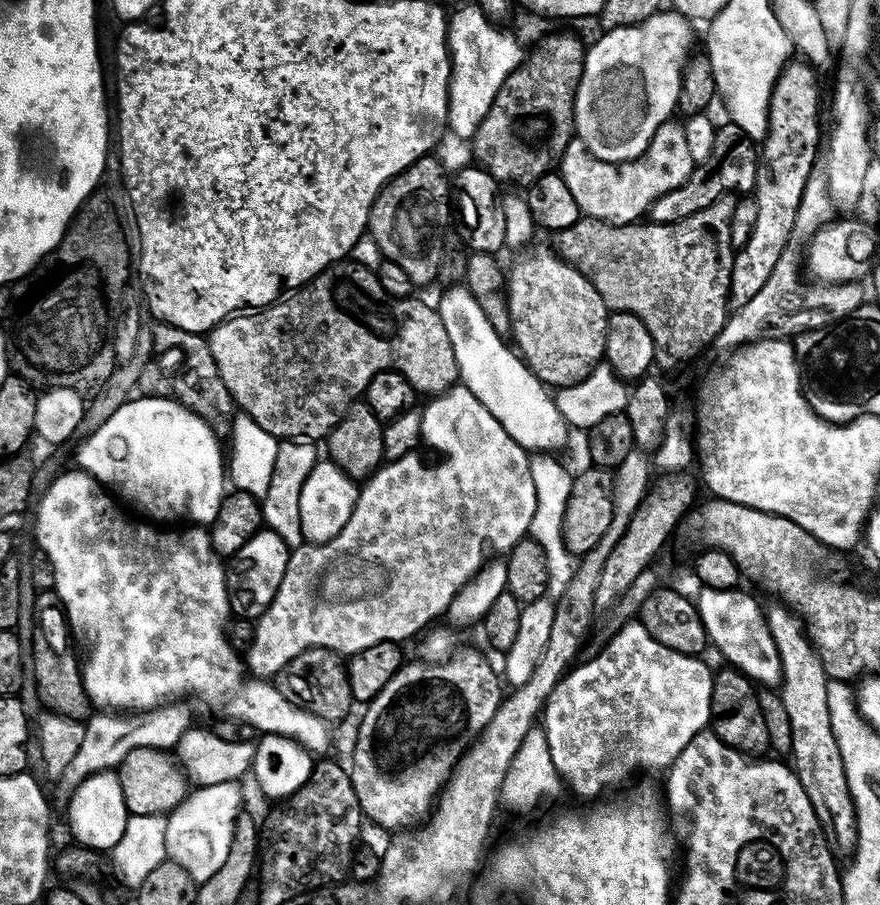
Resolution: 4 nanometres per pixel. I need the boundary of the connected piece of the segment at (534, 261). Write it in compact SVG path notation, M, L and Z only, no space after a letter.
M559 255L532 256L510 272L508 311L512 314L511 335L516 336L515 347L532 373L552 390L569 388L586 378L605 363L608 354L608 318L610 310L594 285Z

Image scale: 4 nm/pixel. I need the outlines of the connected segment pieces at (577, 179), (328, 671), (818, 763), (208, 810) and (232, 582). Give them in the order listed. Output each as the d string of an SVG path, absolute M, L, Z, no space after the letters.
M669 122L654 134L650 146L637 160L611 164L599 160L578 138L573 138L562 161L562 175L581 213L603 224L634 224L643 221L666 194L678 190L696 169L686 142L684 124Z
M308 648L298 658L294 658L284 667L278 677L280 692L287 703L303 708L304 711L316 716L329 726L335 726L344 720L354 709L352 687L345 661L340 653L329 648Z
M787 607L768 608L768 629L778 646L778 654L784 670L782 695L786 714L790 714L792 727L792 755L796 777L802 782L806 794L810 794L810 802L818 816L818 822L833 853L851 857L856 851L856 843L860 841L860 831L856 828L856 803L850 794L850 782L846 778L846 766L842 762L842 750L838 750L838 738L834 738L834 730L830 722L830 704L828 702L828 686L830 677L822 666L820 656L813 648L811 641L806 637L801 621Z
M236 782L218 784L209 788L197 787L188 799L167 817L166 842L168 855L182 865L197 886L210 882L218 870L230 858L230 846L234 842L236 819L242 814L244 792Z
M262 530L250 542L246 542L246 546L242 546L242 550L238 550L236 556L227 561L228 601L232 607L233 617L244 622L256 622L266 614L266 610L270 610L278 590L282 590L282 578L286 578L286 566L290 566L292 554L293 549L288 548L286 542L282 542L282 538L278 538L278 534L274 534L270 530Z

